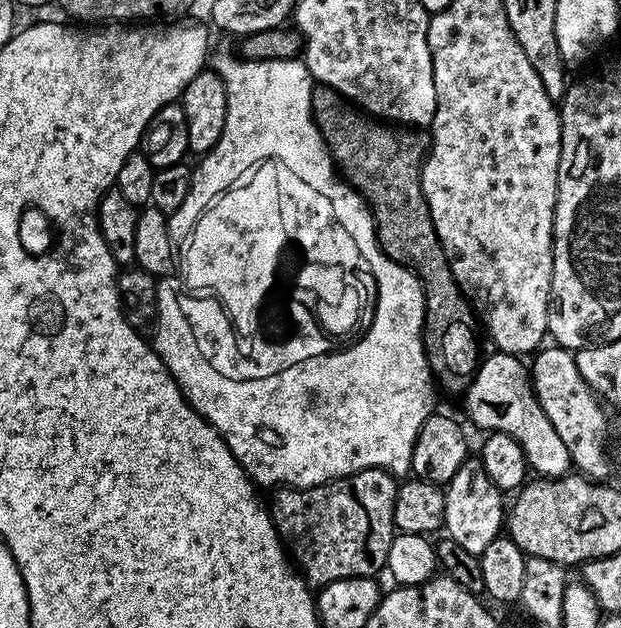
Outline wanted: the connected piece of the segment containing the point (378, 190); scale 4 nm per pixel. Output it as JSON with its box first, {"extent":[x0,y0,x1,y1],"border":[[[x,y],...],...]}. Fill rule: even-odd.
{"extent":[311,85,482,395],"border":[[[314,85],[311,108],[313,123],[323,136],[334,167],[361,195],[373,215],[373,227],[381,250],[395,264],[407,267],[421,282],[425,297],[425,355],[436,385],[449,394],[464,395],[482,357],[477,347],[479,322],[451,272],[449,258],[431,220],[431,208],[427,208],[423,196],[421,165],[429,152],[430,135],[421,128],[402,128],[378,120],[346,104],[341,94],[330,86]]]}

